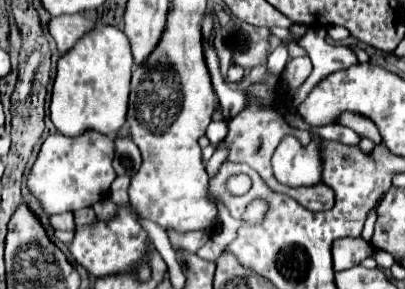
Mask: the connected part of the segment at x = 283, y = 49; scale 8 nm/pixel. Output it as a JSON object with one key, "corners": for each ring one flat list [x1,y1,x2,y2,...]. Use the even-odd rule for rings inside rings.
{"corners":[[283,42,281,46,277,46,271,54,269,54,269,60,267,60,267,72,273,74,273,76,279,76,283,72,287,64,287,42]]}

